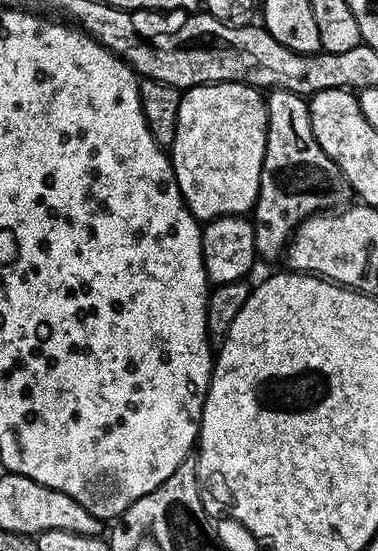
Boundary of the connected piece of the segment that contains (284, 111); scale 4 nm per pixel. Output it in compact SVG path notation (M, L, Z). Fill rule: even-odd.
M272 89L265 98L267 104L267 143L265 160L261 164L261 184L255 201L253 221L255 224L255 252L260 259L275 258L284 253L295 229L309 216L334 211L349 198L349 187L341 168L329 160L329 156L317 144L311 131L311 111L300 95L288 90Z

